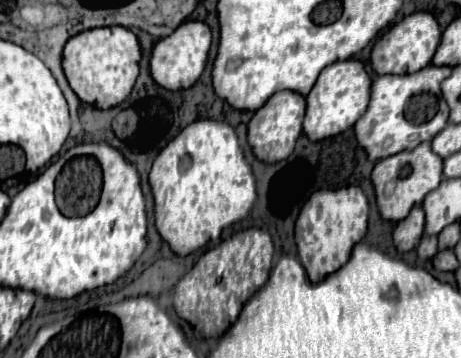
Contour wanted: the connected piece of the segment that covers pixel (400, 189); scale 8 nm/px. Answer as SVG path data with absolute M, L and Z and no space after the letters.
M428 141L420 143L412 151L402 151L378 161L372 171L372 183L374 183L380 215L388 221L402 221L410 213L412 205L422 203L426 193L436 189L440 181L442 181L442 159L432 153Z

